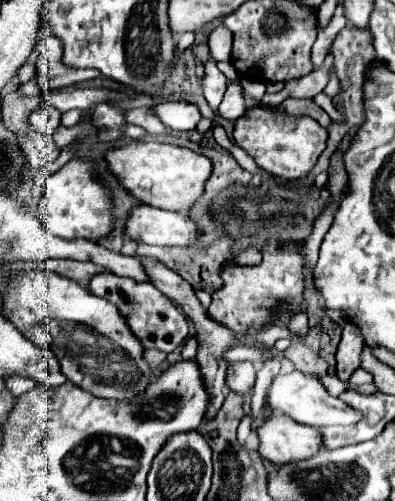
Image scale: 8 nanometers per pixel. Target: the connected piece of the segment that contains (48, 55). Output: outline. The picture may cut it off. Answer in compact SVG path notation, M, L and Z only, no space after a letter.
M49 36L45 40L37 42L39 60L37 60L37 82L43 92L57 92L65 86L85 82L91 78L97 78L97 70L83 70L83 68L71 68L61 62L61 42L57 38Z

